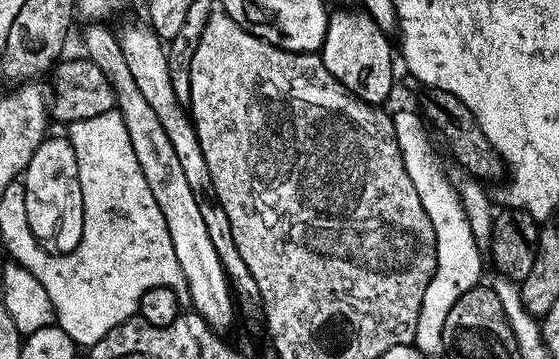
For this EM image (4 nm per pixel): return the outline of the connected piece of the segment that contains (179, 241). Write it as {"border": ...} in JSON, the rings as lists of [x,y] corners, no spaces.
{"border":[[[91,21],[90,26],[82,34],[82,46],[85,57],[89,58],[112,84],[116,95],[116,109],[121,114],[128,128],[128,136],[132,140],[132,152],[136,152],[136,160],[144,172],[144,180],[148,180],[148,188],[152,188],[152,196],[156,196],[156,204],[160,204],[160,212],[164,212],[164,220],[168,224],[168,236],[172,236],[172,248],[176,248],[176,260],[180,264],[180,272],[186,281],[186,290],[190,294],[193,313],[209,324],[215,332],[223,332],[236,319],[236,306],[232,299],[230,281],[224,268],[224,258],[218,255],[218,246],[214,243],[215,235],[204,224],[200,204],[188,186],[187,177],[180,168],[179,157],[168,140],[155,112],[144,100],[143,93],[132,78],[127,61],[118,43],[119,35],[110,31],[99,21]]]}

